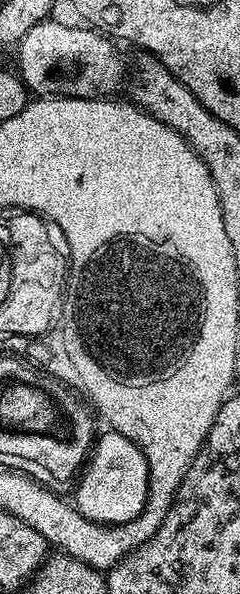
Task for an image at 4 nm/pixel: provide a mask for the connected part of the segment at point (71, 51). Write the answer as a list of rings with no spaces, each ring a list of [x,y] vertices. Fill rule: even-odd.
[[[48,18],[33,26],[33,30],[29,30],[20,38],[17,45],[19,51],[17,75],[36,97],[97,100],[118,93],[115,91],[122,86],[127,68],[129,72],[129,64],[123,61],[122,54],[115,49],[116,41],[90,26],[79,27],[83,28],[74,28],[71,24],[58,24],[55,18]]]

